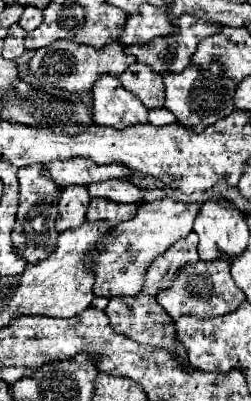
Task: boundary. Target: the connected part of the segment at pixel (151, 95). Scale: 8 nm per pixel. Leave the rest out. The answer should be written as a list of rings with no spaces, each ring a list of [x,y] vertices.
[[[144,63],[130,65],[122,75],[120,83],[134,93],[148,109],[162,109],[164,107],[164,83],[150,67]]]

